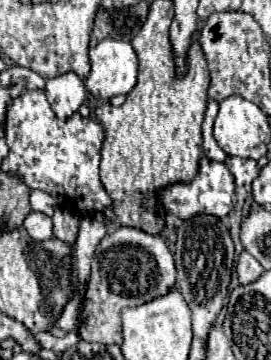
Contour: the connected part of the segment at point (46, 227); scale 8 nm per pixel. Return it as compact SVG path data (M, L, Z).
M30 212L24 220L24 228L34 240L50 240L52 238L52 220L46 214Z

